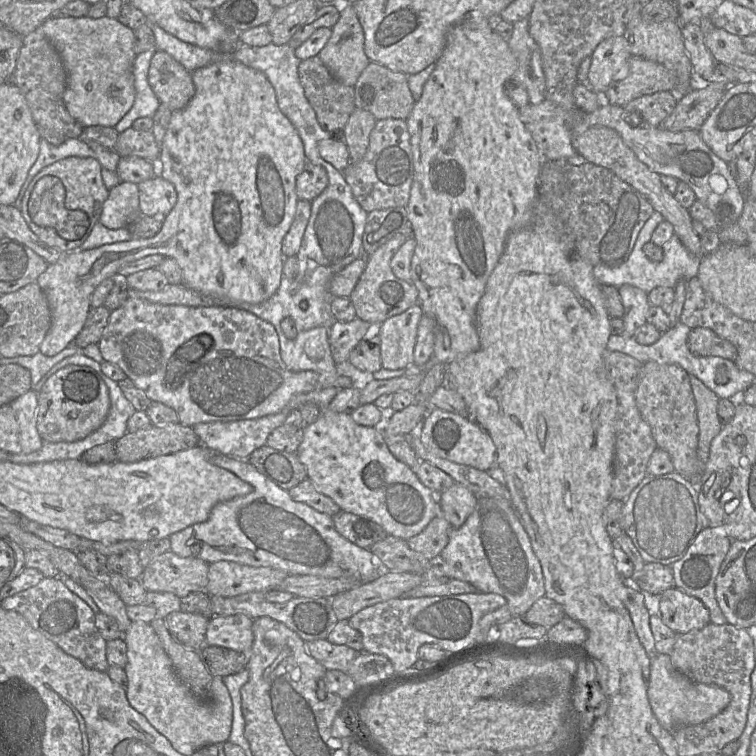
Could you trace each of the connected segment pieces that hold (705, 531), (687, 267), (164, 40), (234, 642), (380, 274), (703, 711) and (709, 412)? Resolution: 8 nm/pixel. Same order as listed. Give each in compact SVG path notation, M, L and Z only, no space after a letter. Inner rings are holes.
M703 528L687 553L671 565L674 587L701 600L709 609L710 622L717 625L728 623L716 599L716 578L731 544L732 539L727 535L719 535L715 528Z
M654 211L640 230L634 248L627 261L615 268L603 265L595 266L593 273L596 280L602 286L614 286L619 289L622 285L627 284L649 293L656 287L674 289L679 281L689 281L691 278L698 276L700 257L689 253L675 233L669 241L663 244L663 259L660 262L651 261L643 253L644 244L651 241L653 231L663 221L664 217L659 212Z
M151 25L151 29L155 37L154 47L173 57L189 72L207 66L221 56L219 51L186 43L165 32L157 25Z
M245 614L214 615L209 620L205 644L249 653L254 641L253 621Z
M398 234L366 257L366 267L361 274L355 288L349 296L356 317L371 325L380 325L393 316L399 315L419 302L417 288L411 281L397 278L390 267L390 261L401 245L409 239L404 234Z
M657 654L651 661L648 699L660 725L674 732L679 727L698 725L715 717L729 705L731 695L719 685L693 682L673 666L669 654Z
M689 375L689 380L699 426L697 457L700 463L705 465L709 457L711 442L724 424L717 413L720 398L694 375Z

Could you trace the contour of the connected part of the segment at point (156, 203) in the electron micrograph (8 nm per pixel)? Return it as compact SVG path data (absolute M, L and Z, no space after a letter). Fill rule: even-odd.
M159 175L145 180L137 186L140 215L164 218L176 204L175 187Z

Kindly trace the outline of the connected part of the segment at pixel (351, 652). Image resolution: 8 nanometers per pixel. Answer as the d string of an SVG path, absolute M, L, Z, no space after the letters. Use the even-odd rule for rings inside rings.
M327 639L305 642L307 653L326 670L346 672L358 652L346 645L336 645Z

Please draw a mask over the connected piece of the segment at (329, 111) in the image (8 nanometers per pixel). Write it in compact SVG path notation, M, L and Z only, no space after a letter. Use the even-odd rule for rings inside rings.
M319 56L301 61L298 74L305 96L314 109L322 130L329 133L344 131L352 112L356 109L354 87L344 85L338 81L323 64Z

